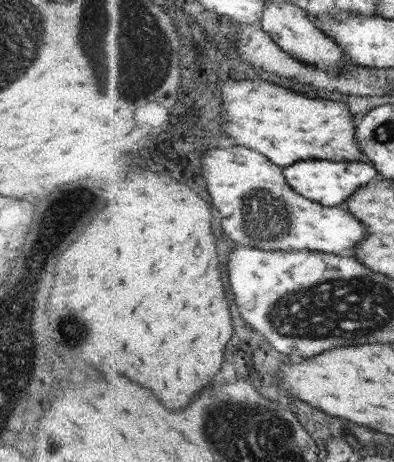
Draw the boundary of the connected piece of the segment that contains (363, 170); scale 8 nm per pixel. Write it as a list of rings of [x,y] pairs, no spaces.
[[[312,159],[297,162],[295,165],[285,167],[284,174],[287,175],[288,182],[296,190],[314,200],[323,203],[324,206],[342,206],[358,186],[370,182],[378,172],[374,166],[370,166],[367,160],[347,160],[336,161],[333,159]]]

